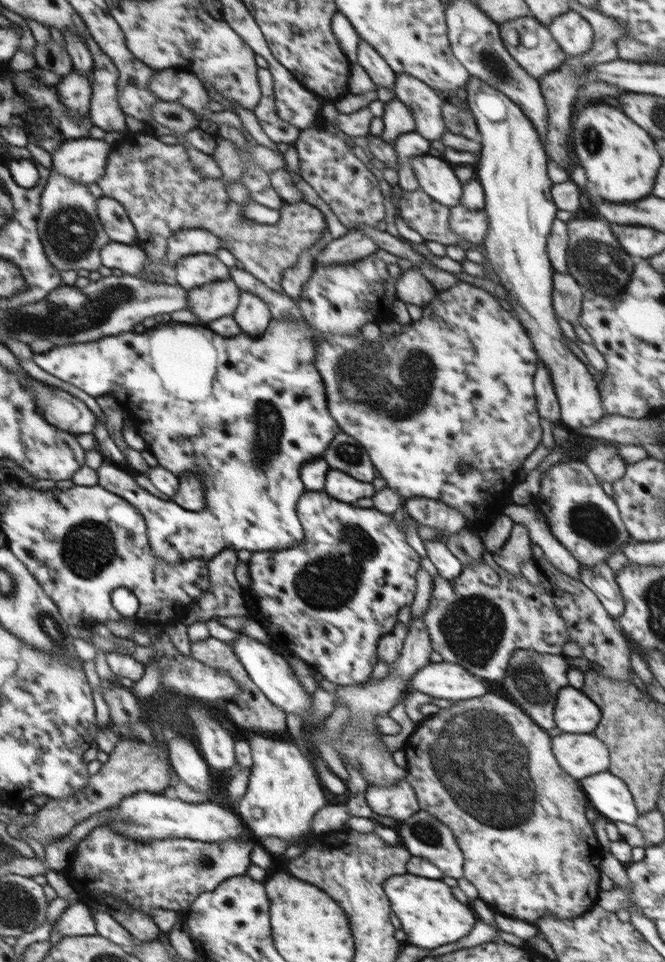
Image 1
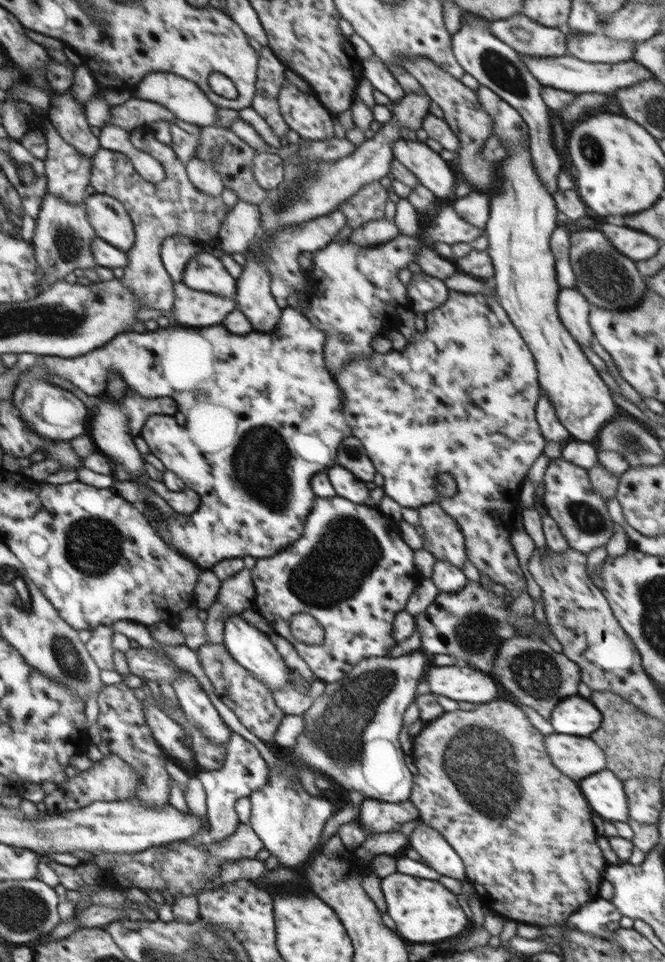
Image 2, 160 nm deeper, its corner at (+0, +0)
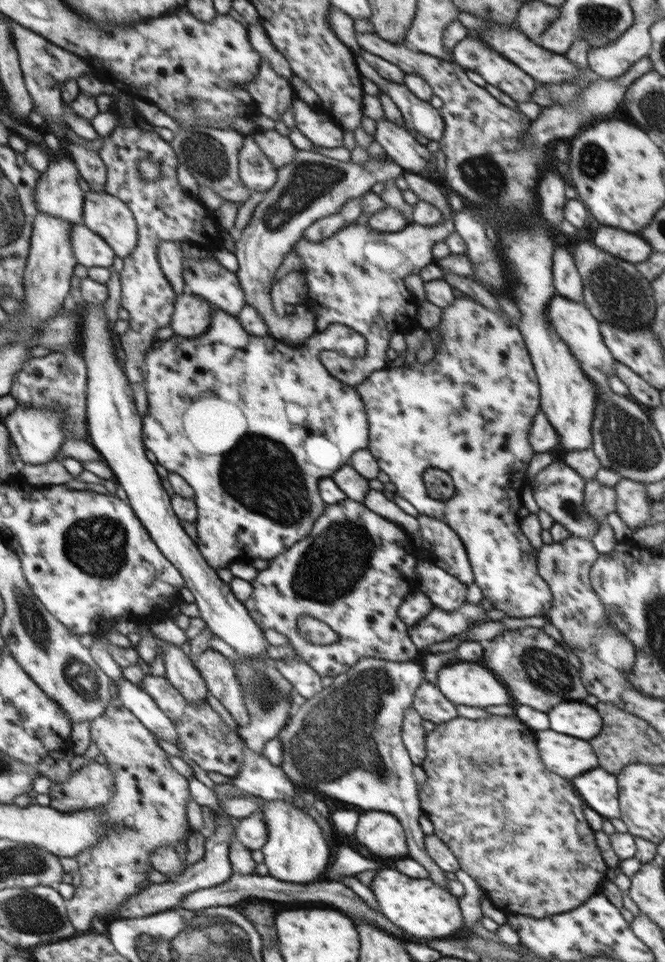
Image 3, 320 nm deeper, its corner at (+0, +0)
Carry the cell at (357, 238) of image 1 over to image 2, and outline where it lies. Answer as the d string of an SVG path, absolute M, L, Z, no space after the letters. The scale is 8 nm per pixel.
M384 216L353 229L348 240L356 243L359 247L373 247L392 240L400 233L395 220L390 220L390 218Z

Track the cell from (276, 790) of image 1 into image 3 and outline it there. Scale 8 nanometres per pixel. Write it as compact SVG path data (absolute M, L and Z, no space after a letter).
M266 801L264 805L266 807L262 812L267 824L268 836L261 850L269 875L276 880L294 884L319 882L319 878L324 877L327 872L332 849L328 847L318 823L308 813L296 809L292 801Z

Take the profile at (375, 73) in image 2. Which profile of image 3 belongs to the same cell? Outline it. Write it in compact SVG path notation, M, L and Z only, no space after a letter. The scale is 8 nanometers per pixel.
M387 82L385 91L400 110L406 129L420 132L429 140L439 141L443 137L444 120L429 102L420 100L402 84Z

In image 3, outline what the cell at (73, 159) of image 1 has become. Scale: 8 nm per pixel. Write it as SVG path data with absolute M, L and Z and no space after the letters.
M65 152L65 157L51 153L48 168L36 186L35 201L39 212L80 223L83 217L84 192L78 184L79 171Z

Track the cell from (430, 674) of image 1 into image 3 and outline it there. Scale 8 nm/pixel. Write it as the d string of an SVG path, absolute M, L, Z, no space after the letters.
M458 662L446 664L437 675L442 694L455 704L474 708L510 704L506 686L481 662Z

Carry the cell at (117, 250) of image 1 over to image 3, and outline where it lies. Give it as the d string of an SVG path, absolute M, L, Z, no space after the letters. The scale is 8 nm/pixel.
M83 222L75 223L71 228L71 245L78 263L92 267L112 268L116 254L108 243Z

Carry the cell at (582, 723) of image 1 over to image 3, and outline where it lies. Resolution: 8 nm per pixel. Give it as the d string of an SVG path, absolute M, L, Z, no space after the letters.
M562 702L554 706L550 712L550 728L562 734L570 734L582 740L594 738L602 730L599 712L586 704L578 702Z

